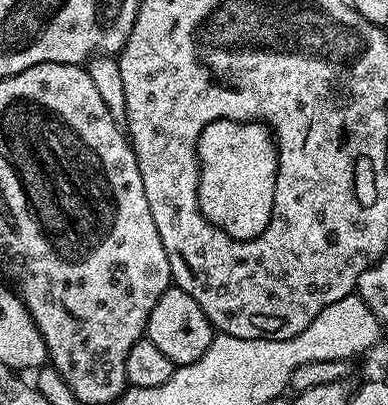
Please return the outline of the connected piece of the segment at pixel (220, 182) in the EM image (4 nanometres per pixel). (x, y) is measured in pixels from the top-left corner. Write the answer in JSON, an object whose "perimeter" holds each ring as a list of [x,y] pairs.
{"perimeter":[[[221,118],[205,126],[197,138],[199,161],[198,198],[209,222],[233,239],[259,237],[270,223],[274,208],[279,151],[264,123],[227,121]]]}

